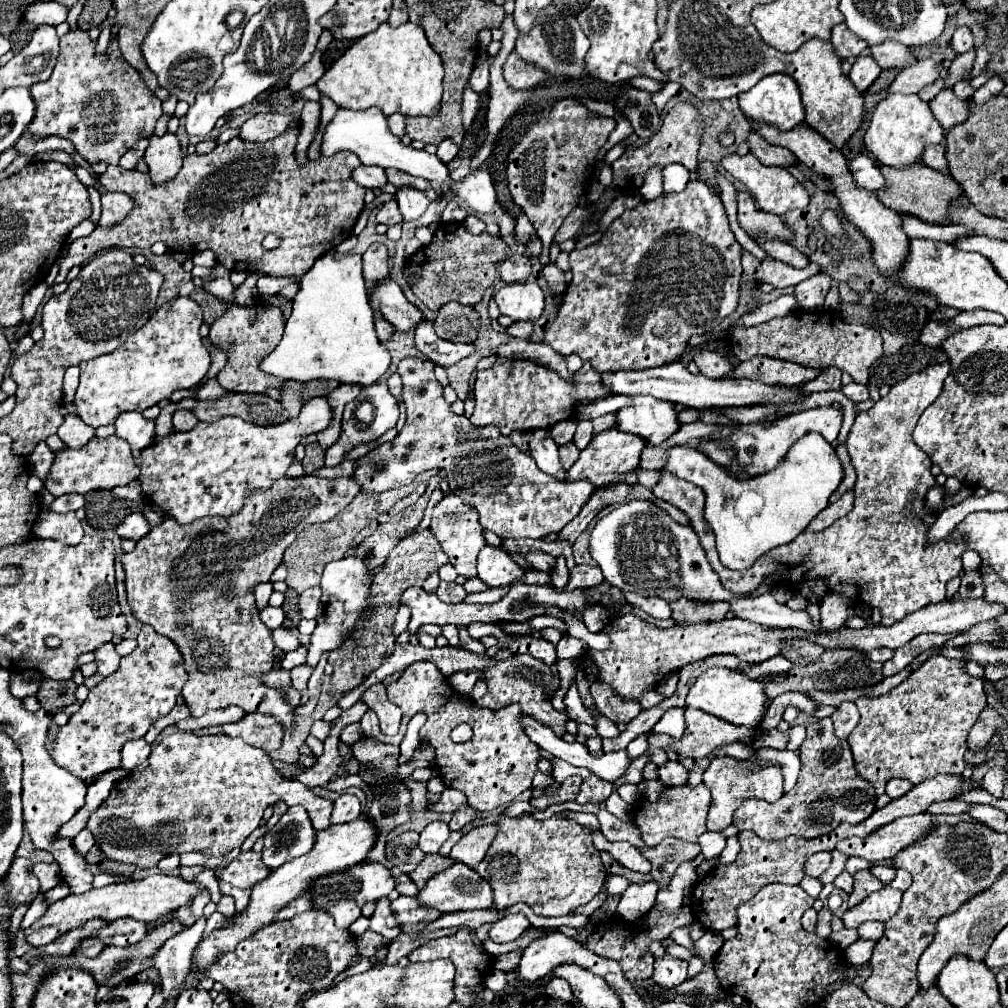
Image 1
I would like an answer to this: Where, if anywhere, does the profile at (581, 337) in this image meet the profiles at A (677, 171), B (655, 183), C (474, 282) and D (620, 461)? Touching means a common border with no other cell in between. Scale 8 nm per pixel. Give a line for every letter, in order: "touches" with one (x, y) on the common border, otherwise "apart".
A: touches (677, 192)
B: touches (654, 198)
C: apart
D: apart

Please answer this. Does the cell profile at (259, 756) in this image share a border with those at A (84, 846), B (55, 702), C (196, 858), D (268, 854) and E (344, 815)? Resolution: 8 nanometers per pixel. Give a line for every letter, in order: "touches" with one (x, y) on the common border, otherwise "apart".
A: touches (92, 833)
B: apart
C: touches (195, 851)
D: touches (307, 814)
E: touches (331, 812)

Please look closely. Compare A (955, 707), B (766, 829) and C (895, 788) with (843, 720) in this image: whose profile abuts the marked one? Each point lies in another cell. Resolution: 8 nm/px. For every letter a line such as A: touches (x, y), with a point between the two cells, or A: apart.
A: touches (858, 720)
B: touches (834, 731)
C: apart

